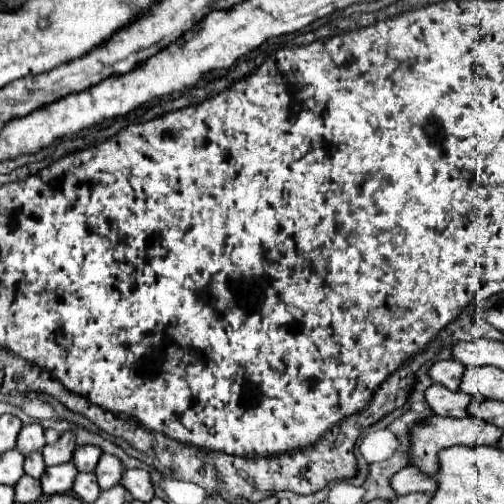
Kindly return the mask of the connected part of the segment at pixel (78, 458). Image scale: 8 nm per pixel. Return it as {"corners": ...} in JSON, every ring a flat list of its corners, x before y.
{"corners":[[81,445,73,453,73,463,79,471,95,471,95,465,101,457,101,447,97,445]]}

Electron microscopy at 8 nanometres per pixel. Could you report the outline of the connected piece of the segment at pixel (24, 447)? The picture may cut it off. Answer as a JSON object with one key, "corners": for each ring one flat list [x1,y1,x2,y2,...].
{"corners":[[33,423,33,425,25,425,17,437,17,449,23,453,23,455,29,455,33,451,41,451,45,447,45,431,39,423]]}

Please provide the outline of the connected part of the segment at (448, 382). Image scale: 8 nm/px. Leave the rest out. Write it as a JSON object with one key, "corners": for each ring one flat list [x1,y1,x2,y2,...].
{"corners":[[455,359,437,361,429,369,429,375,435,383,441,383,441,385,449,387,451,391,455,391,455,389,459,389,459,381,463,381,463,369,467,369,467,367,459,365,459,361,455,361]]}

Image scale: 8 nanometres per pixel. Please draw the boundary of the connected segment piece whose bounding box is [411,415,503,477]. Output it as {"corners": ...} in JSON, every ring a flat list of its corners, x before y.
{"corners":[[433,415,431,419,425,419,417,423,411,429,411,457,413,465,417,465,421,471,425,471,429,477,435,477,439,473,439,451,453,447,453,445,495,445,499,437,503,435,503,429,495,429,491,423,483,423,477,417,439,417]]}

